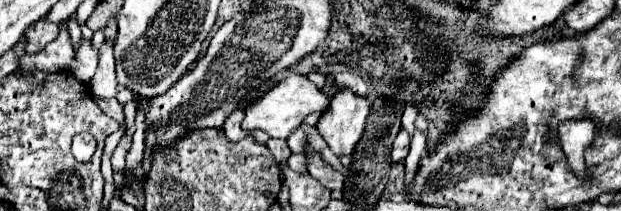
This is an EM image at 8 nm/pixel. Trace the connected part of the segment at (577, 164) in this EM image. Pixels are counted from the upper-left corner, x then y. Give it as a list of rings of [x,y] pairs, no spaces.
[[[564,121],[558,127],[560,143],[568,159],[568,167],[582,179],[588,179],[586,165],[584,165],[584,149],[592,143],[596,135],[596,127],[592,121]]]

